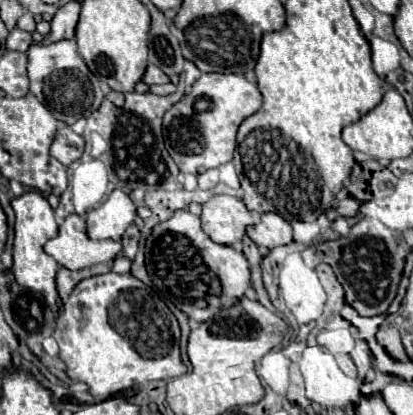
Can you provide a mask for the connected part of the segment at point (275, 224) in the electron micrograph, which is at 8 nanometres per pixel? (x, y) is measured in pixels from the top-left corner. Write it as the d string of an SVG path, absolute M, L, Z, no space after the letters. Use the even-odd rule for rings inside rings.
M277 213L261 215L261 223L249 227L247 235L253 239L255 245L267 247L267 249L293 243L293 231L289 221L285 221Z

